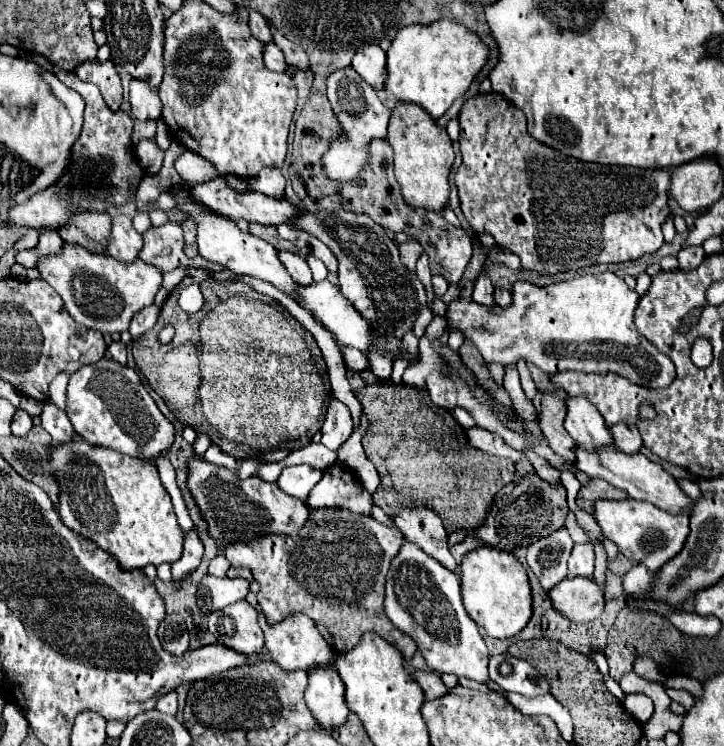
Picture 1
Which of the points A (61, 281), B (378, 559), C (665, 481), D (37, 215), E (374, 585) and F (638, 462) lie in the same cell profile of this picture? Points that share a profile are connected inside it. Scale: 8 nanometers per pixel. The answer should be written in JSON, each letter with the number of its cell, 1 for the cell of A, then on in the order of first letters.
{"A":1,"B":2,"C":3,"D":4,"E":2,"F":3}

